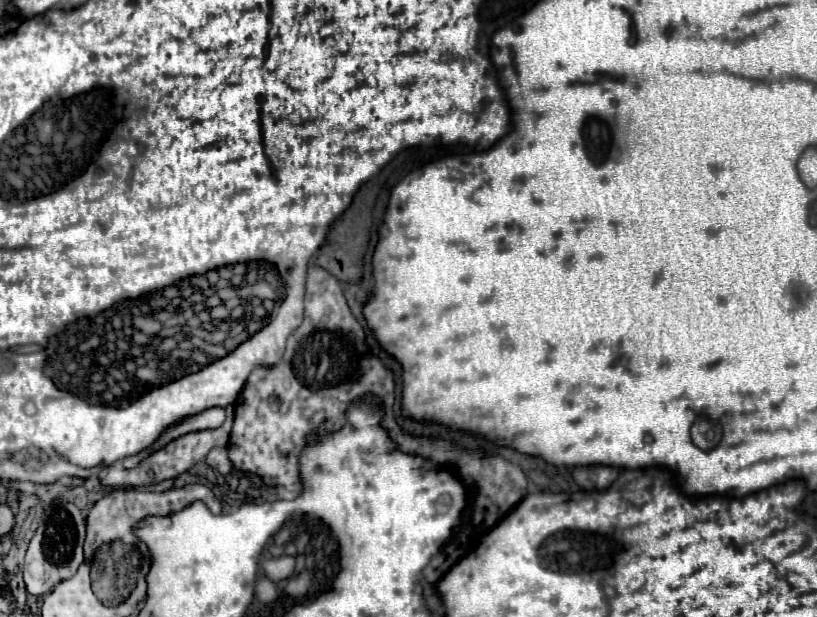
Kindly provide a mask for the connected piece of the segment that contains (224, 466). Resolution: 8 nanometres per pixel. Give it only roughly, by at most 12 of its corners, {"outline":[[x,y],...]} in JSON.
{"outline":[[214,447],[206,463],[220,473],[232,471],[226,447]]}

